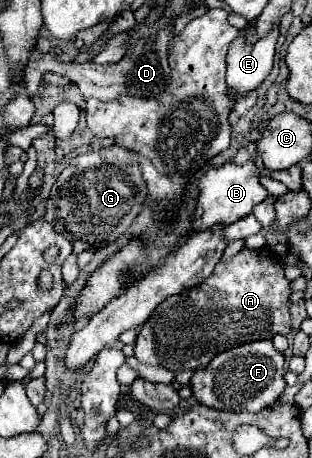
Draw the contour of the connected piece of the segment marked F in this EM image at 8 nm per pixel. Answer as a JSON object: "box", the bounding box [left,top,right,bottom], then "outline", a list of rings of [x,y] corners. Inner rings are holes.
{"box":[191,340,285,412],"outline":[[[257,340],[231,348],[211,360],[207,368],[201,368],[191,378],[193,398],[215,410],[227,412],[261,412],[271,406],[285,388],[283,380],[283,354],[275,350],[271,340]],[[213,376],[213,380],[211,380]],[[213,388],[213,392],[211,392]]]}

